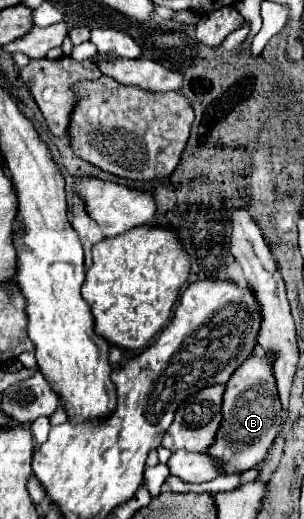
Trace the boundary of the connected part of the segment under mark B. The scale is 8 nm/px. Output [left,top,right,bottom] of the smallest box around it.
[205,358,281,474]

